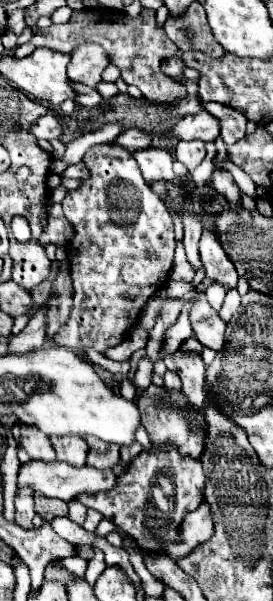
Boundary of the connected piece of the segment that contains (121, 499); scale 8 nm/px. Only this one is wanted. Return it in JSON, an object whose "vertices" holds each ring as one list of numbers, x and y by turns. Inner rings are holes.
{"vertices":[[172,443,164,445,152,445,150,451,142,451,140,455,130,461,128,471,118,477,116,485,110,491,102,493,82,493,76,495,72,501,80,501,82,505,96,509,106,519,112,519,124,533,136,539,136,543,146,551,160,551,160,543,178,541,176,531,184,519,186,513,194,511,204,499,204,471,202,463,198,459,192,459,188,455,180,455,180,451],[168,473,174,477,174,507,168,513,162,513,154,501,152,501,152,479,156,475]]}

